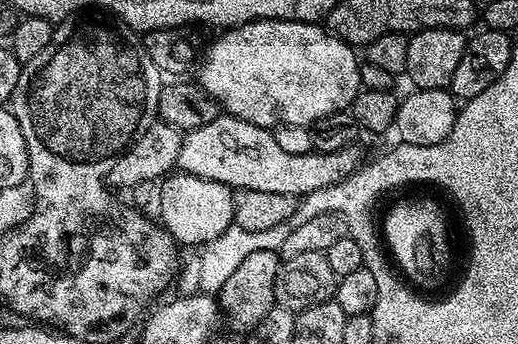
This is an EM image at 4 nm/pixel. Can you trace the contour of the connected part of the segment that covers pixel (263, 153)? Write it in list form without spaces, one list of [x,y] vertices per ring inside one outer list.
[[[218,113],[215,121],[207,121],[207,125],[182,134],[176,166],[186,175],[219,181],[239,191],[260,189],[263,193],[291,193],[304,197],[315,189],[327,189],[327,185],[343,181],[362,166],[363,159],[356,149],[352,145],[337,152],[286,153],[275,142],[270,128]]]

